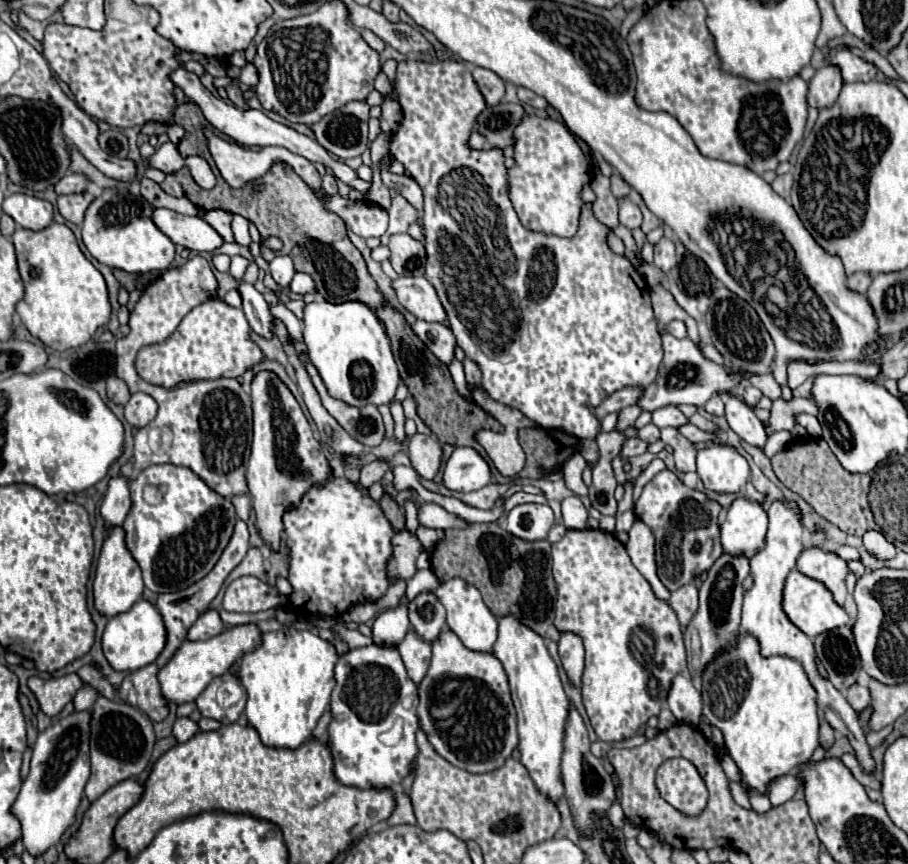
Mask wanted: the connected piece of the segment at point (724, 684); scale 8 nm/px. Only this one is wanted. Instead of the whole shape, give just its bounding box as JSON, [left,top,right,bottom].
[702,634,818,796]

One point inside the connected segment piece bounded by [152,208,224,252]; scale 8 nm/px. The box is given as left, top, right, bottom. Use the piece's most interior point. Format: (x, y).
(192, 232)

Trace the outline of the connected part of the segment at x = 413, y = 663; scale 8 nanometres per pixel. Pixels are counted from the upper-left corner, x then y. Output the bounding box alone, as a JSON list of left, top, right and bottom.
[398,630,430,684]

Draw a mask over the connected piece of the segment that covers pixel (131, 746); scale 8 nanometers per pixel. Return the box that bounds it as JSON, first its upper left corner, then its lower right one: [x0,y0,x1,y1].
[86,696,156,802]

